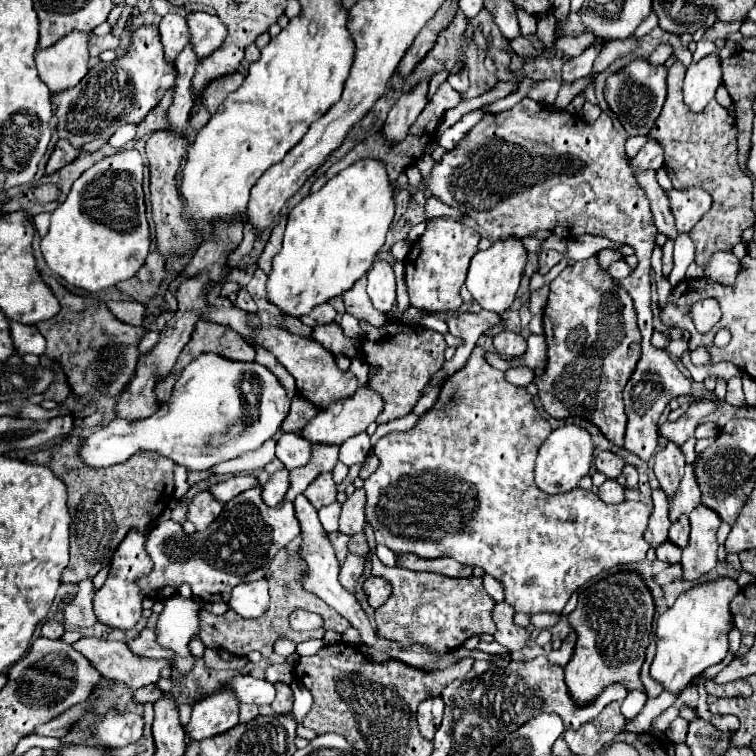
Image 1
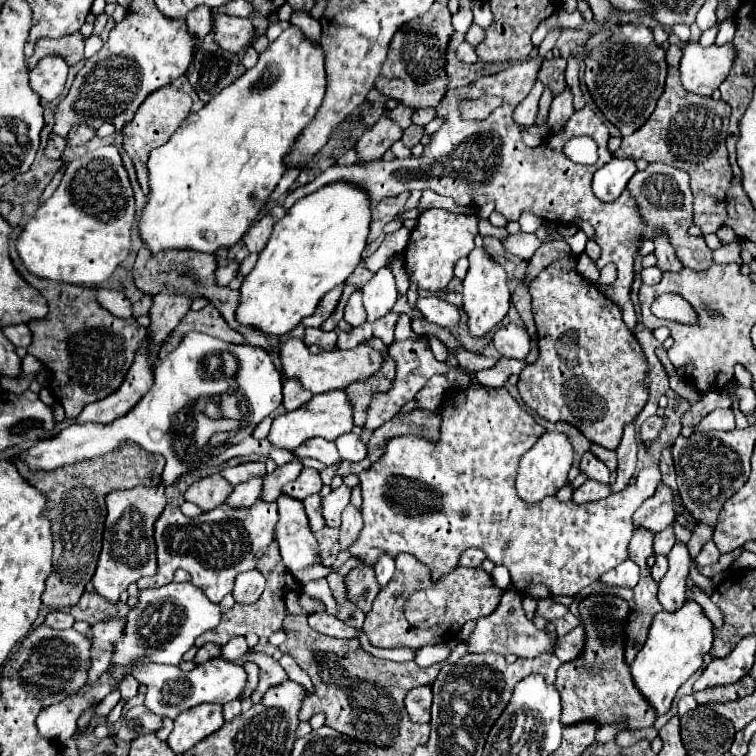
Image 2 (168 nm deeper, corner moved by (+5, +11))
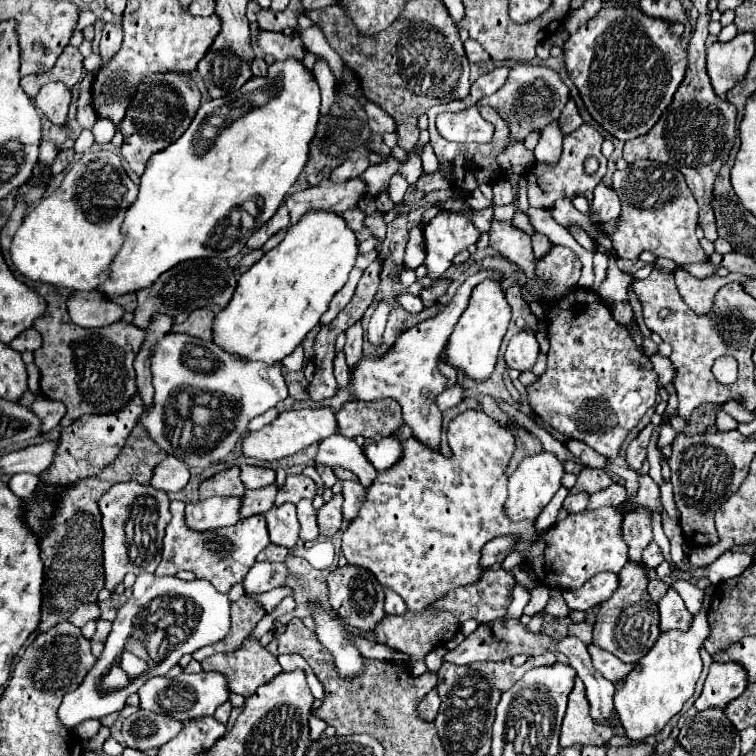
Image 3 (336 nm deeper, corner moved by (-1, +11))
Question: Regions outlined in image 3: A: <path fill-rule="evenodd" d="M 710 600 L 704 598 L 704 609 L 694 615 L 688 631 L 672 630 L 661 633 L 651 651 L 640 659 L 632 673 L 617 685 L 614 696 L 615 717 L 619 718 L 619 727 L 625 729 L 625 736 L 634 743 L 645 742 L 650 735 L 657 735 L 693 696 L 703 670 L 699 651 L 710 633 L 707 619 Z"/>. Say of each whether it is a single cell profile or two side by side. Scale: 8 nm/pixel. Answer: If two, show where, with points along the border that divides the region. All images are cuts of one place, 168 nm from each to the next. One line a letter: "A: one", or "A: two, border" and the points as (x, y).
A: one

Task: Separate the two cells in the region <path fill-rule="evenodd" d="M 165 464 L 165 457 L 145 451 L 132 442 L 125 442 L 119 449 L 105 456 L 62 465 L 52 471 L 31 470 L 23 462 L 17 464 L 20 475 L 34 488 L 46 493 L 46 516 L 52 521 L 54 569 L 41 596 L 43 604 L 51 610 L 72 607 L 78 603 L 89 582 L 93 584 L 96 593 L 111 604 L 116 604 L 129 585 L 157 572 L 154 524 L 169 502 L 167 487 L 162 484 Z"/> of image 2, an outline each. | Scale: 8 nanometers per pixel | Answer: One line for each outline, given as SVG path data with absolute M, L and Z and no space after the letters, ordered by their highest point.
M125 442L105 456L62 465L52 471L31 470L23 462L17 464L20 475L46 493L46 516L52 521L54 569L41 596L43 604L51 610L64 610L78 603L86 591L85 585L93 578L101 553L108 493L137 486L158 487L162 484L165 464L165 457L145 451L132 442Z
M163 484L158 487L137 486L110 491L105 498L106 521L102 549L90 582L94 591L111 604L120 602L121 593L127 591L129 585L157 572L154 524L168 505L166 492L167 487Z

